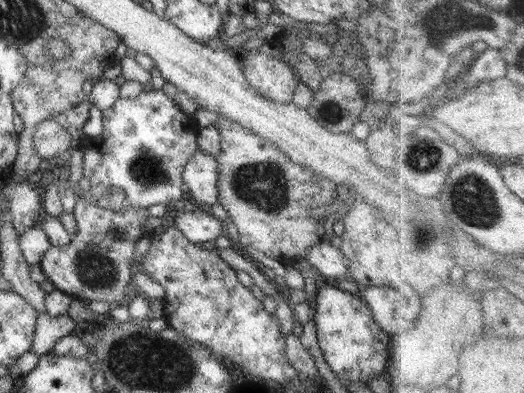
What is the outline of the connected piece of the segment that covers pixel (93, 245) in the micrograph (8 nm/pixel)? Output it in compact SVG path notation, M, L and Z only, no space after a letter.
M77 197L74 216L75 222L77 222L77 235L71 236L72 239L67 246L52 247L44 254L43 260L40 261L43 274L56 289L70 294L75 299L81 299L85 302L103 301L112 307L127 302L133 294L132 278L135 268L131 268L131 264L135 263L134 248L143 236L149 234L144 225L149 218L147 208L126 206L126 208L121 208L120 211L116 212L112 211L105 203L85 201Z

